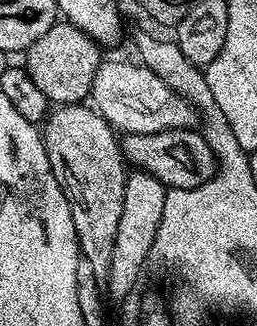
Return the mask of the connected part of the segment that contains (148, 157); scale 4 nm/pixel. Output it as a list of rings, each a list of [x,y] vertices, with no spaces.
[[[195,129],[129,133],[120,140],[124,160],[136,170],[153,175],[168,189],[191,190],[207,182],[218,169],[215,156],[203,135]]]

